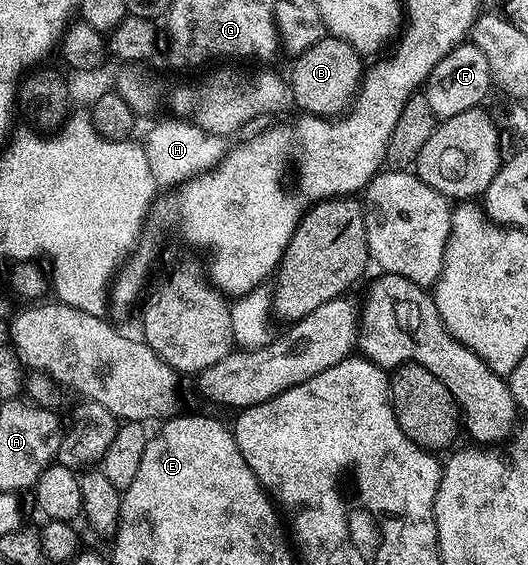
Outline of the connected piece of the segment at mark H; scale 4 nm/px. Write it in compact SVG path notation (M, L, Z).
M167 117L164 123L148 129L147 140L142 140L141 145L145 149L145 158L149 160L156 188L163 189L178 186L184 179L215 167L229 150L228 144L223 143L226 142L222 135L206 132L183 118Z

